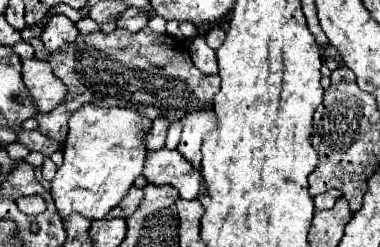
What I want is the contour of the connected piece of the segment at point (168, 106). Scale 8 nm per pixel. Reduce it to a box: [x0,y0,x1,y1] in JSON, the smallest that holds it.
[35,27,221,143]

